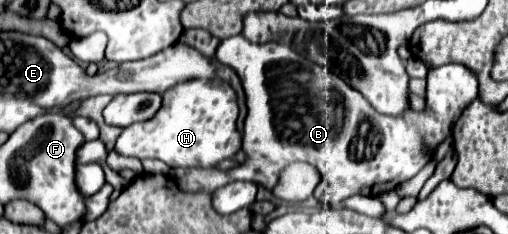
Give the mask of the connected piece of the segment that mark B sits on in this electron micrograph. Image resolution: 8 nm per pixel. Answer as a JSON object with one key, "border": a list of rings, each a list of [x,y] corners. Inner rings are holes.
{"border":[[[238,34],[220,42],[216,58],[234,68],[240,80],[244,78],[242,86],[248,100],[248,116],[244,122],[242,150],[247,159],[236,166],[236,172],[234,168],[170,170],[178,188],[192,194],[212,194],[234,182],[234,178],[252,180],[272,190],[288,164],[308,162],[320,172],[316,198],[326,206],[338,206],[354,194],[364,194],[364,190],[370,190],[372,196],[380,196],[410,180],[426,166],[428,156],[424,154],[424,146],[434,148],[448,138],[454,120],[478,96],[476,72],[464,64],[446,64],[428,72],[426,112],[408,110],[404,116],[388,118],[378,114],[364,96],[342,78],[296,54],[284,42],[254,44]],[[366,122],[370,128],[360,136],[362,124]]]}

